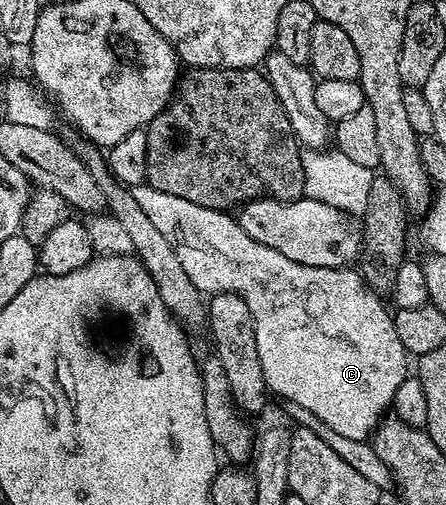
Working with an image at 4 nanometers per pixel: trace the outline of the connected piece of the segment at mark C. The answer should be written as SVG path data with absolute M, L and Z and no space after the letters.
M147 182L129 188L129 191L132 197L136 199L136 205L140 205L140 209L144 209L148 221L152 221L152 225L156 225L160 237L165 237L172 245L176 257L180 257L180 265L183 267L184 273L188 273L188 278L192 281L192 285L196 285L198 291L210 295L233 293L242 298L248 305L256 329L256 353L260 353L260 369L264 369L264 381L267 388L273 394L275 391L282 398L282 401L304 405L304 409L316 413L316 417L320 417L320 421L324 421L324 425L328 425L328 429L336 429L336 433L341 433L344 437L352 437L352 441L369 440L383 412L393 404L396 389L400 389L402 379L408 375L408 370L406 370L408 356L404 345L400 345L400 336L396 334L396 325L391 308L389 306L386 308L382 304L382 299L378 296L381 294L371 287L359 272L357 275L354 269L350 267L300 265L300 261L292 261L292 257L284 257L284 253L280 253L268 245L260 245L256 241L252 241L252 237L248 237L248 233L244 233L244 229L238 224L237 218L229 210L196 205L196 201L184 201L184 197L176 197L172 193L160 193L160 189L152 189Z

